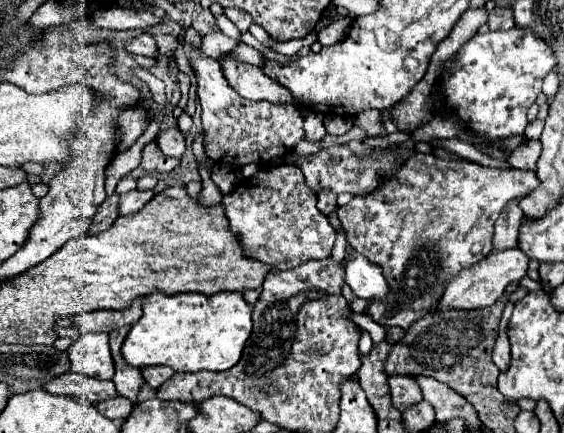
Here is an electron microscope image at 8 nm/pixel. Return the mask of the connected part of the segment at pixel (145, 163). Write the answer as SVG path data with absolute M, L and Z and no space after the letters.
M152 141L148 143L144 149L142 149L142 161L140 161L140 167L148 173L168 173L172 169L178 167L178 159L172 159L172 157L166 157L160 153L158 145Z

